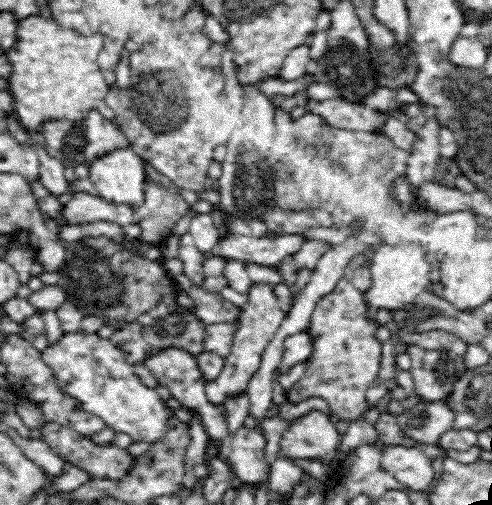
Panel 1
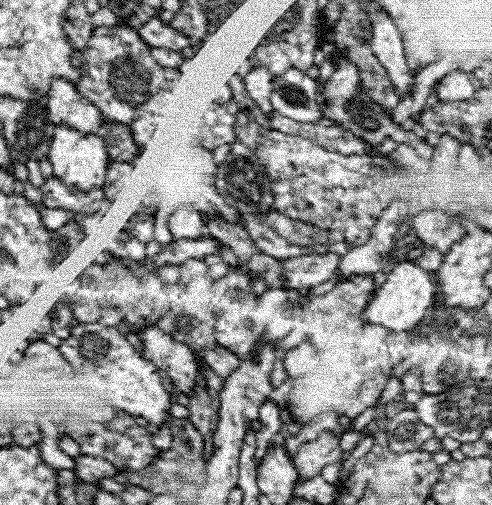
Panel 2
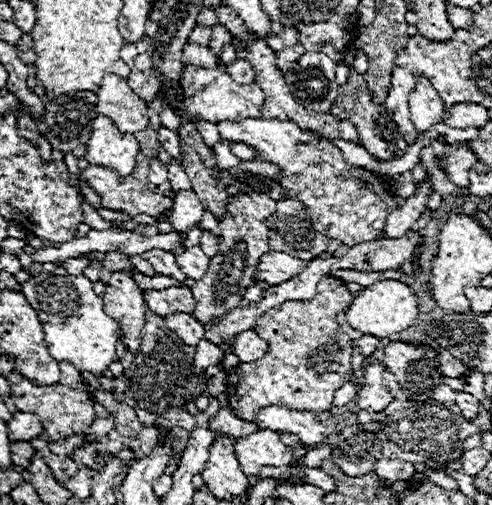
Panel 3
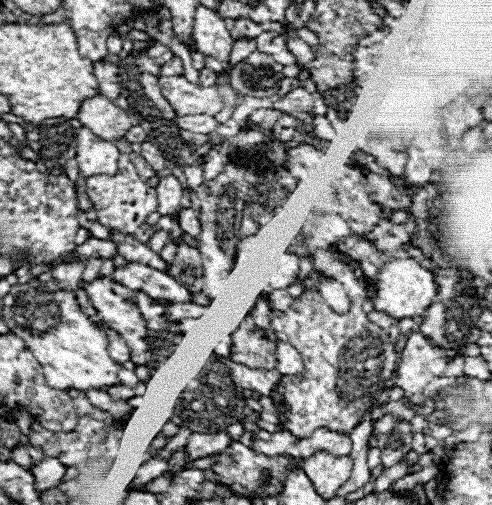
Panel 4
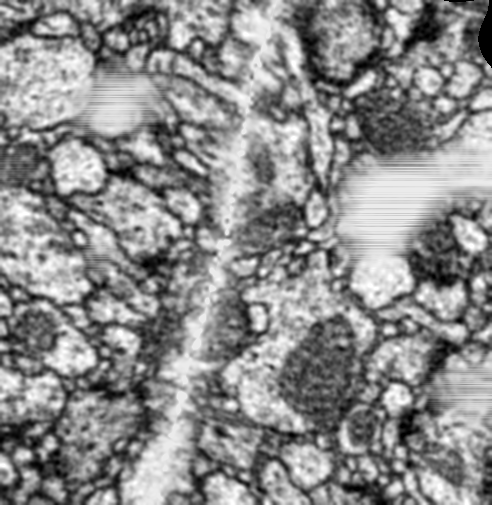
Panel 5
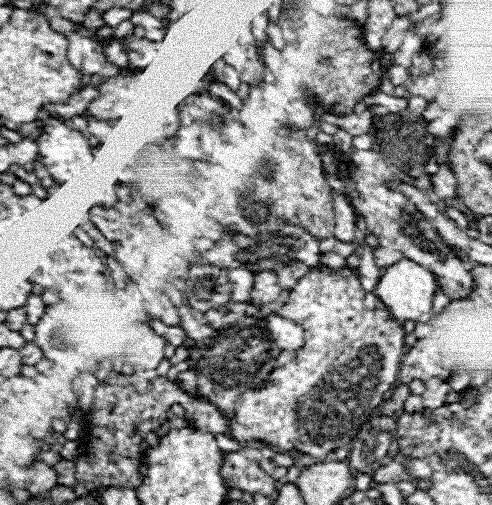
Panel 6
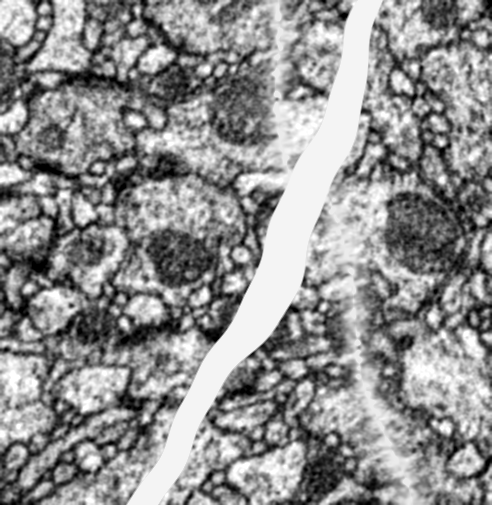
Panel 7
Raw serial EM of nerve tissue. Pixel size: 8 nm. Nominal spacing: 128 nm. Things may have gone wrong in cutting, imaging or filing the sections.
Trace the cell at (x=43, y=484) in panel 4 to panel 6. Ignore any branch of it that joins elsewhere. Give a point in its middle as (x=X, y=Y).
(x=40, y=478)

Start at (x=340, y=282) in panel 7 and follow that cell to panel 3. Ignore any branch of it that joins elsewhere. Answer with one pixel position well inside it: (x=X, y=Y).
(x=248, y=347)

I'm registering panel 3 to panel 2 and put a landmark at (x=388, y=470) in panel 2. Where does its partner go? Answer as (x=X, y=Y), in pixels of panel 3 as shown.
(x=344, y=481)

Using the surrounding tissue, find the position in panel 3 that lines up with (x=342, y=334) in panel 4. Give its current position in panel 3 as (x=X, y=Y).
(x=304, y=333)

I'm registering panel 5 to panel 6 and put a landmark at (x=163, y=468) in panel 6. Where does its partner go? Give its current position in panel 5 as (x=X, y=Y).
(x=143, y=462)

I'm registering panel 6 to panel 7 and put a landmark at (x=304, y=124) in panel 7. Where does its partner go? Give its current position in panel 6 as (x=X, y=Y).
(x=405, y=294)

